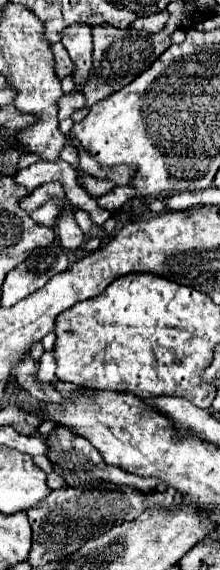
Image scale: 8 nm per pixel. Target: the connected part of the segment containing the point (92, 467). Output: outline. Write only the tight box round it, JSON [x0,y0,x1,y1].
[47,427,157,493]

